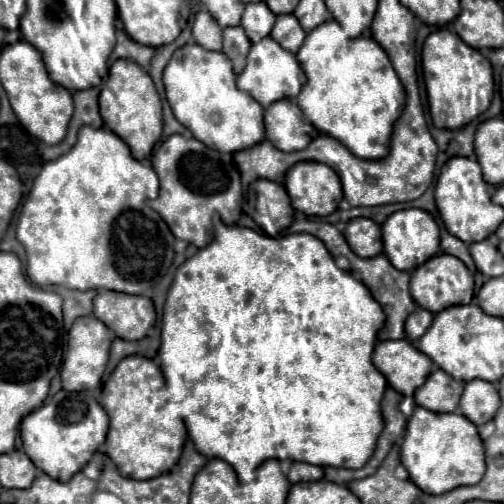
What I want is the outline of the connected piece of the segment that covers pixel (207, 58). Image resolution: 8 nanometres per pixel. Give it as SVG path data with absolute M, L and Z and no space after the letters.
M196 43L176 49L164 69L164 87L174 117L190 129L198 141L208 145L208 149L236 153L264 139L264 109L258 101L252 101L248 93L238 91L232 61L228 61L224 53L208 51Z

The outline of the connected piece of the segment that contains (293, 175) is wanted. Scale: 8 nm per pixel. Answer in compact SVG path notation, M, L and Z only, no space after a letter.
M314 161L292 165L286 173L286 191L296 211L316 217L334 213L342 201L340 177L328 165Z

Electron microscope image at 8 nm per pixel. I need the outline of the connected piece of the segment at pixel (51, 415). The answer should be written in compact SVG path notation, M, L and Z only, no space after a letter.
M58 391L50 403L22 419L20 437L30 461L56 481L70 481L98 451L108 433L108 415L90 393Z

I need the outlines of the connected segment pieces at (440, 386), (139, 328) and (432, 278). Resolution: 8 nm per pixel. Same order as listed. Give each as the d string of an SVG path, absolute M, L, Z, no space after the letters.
M434 369L428 381L420 389L416 389L414 399L420 407L426 407L436 413L448 413L456 411L462 391L464 383L448 377L448 373L444 373L442 369Z
M100 291L94 297L94 315L126 341L144 339L156 321L154 305L148 297L128 297L128 293Z
M440 253L412 271L410 293L422 309L428 309L430 313L438 313L452 305L468 305L474 295L474 277L458 257Z

